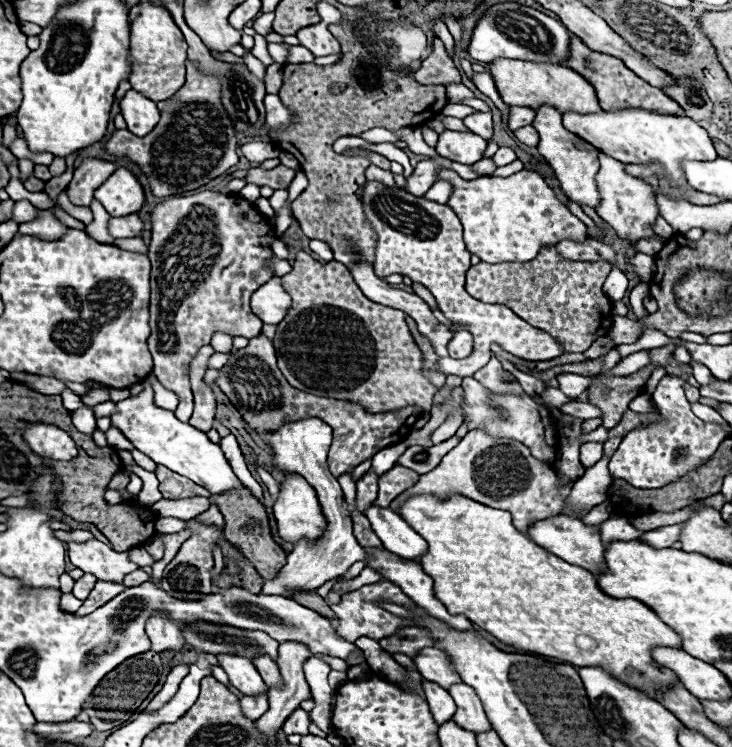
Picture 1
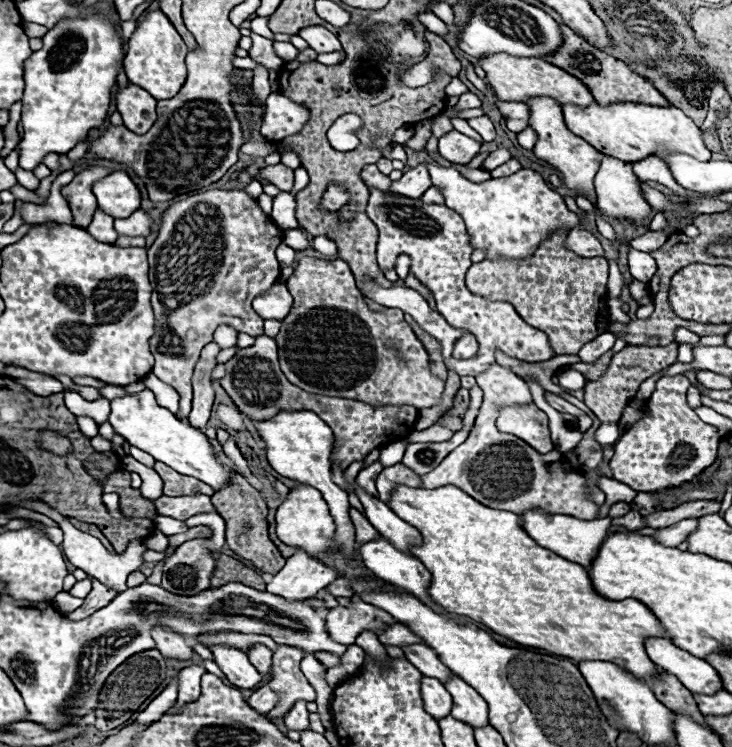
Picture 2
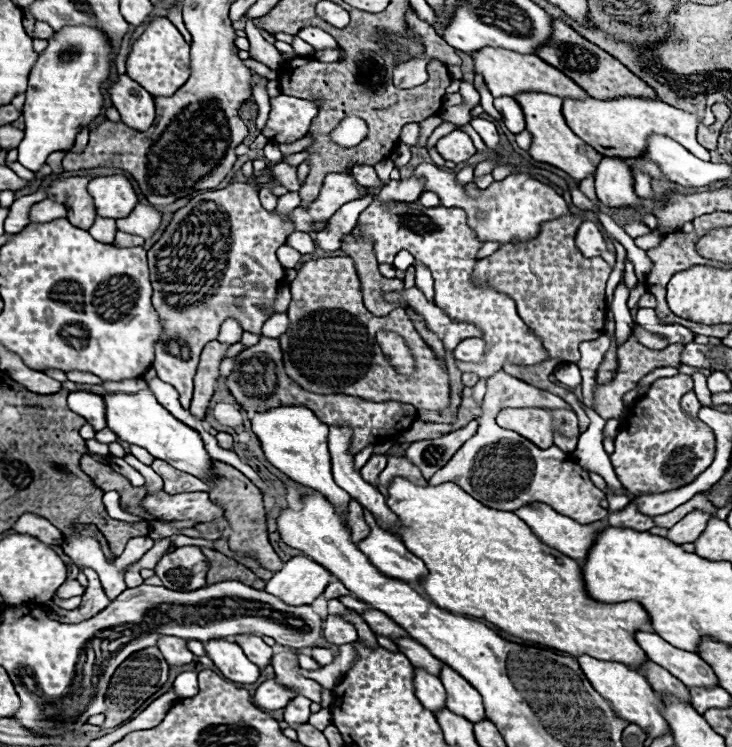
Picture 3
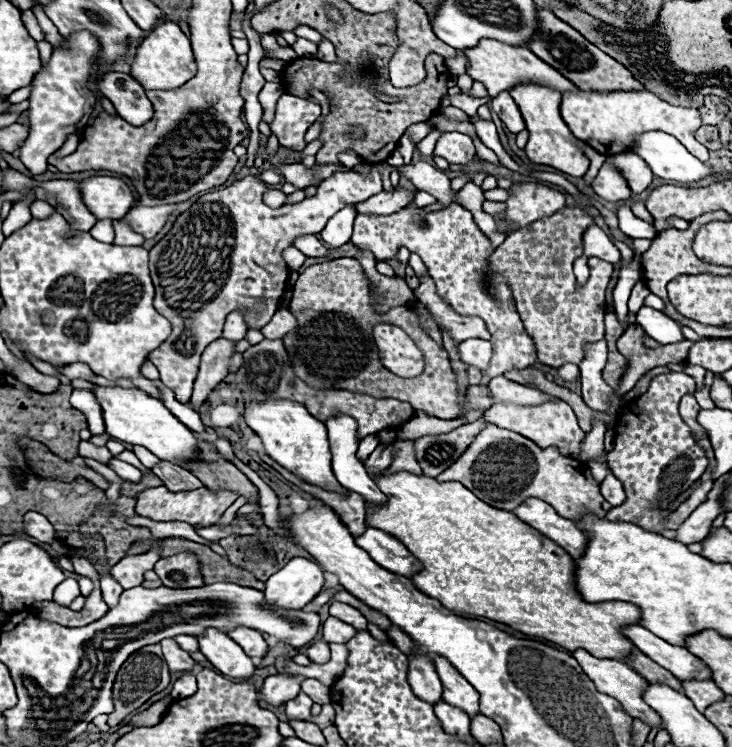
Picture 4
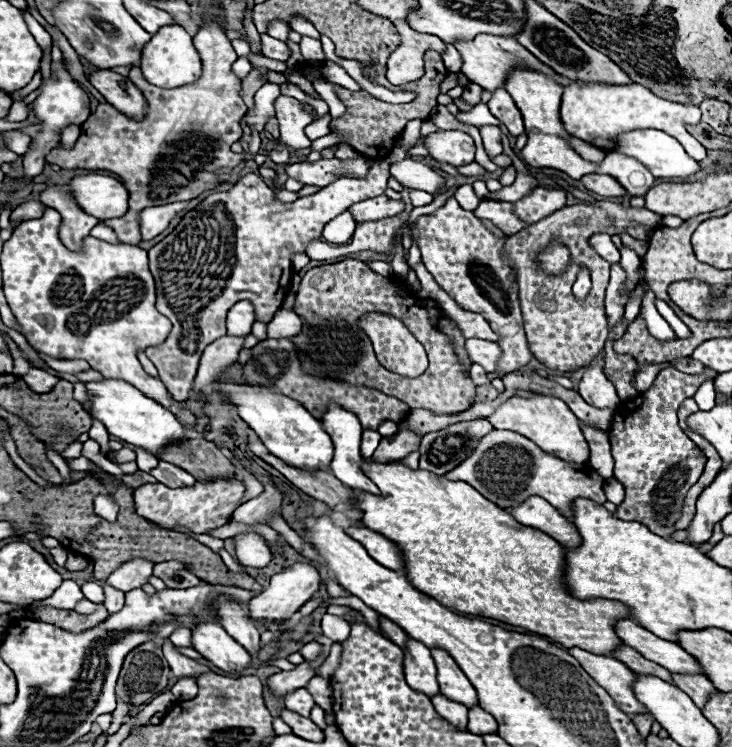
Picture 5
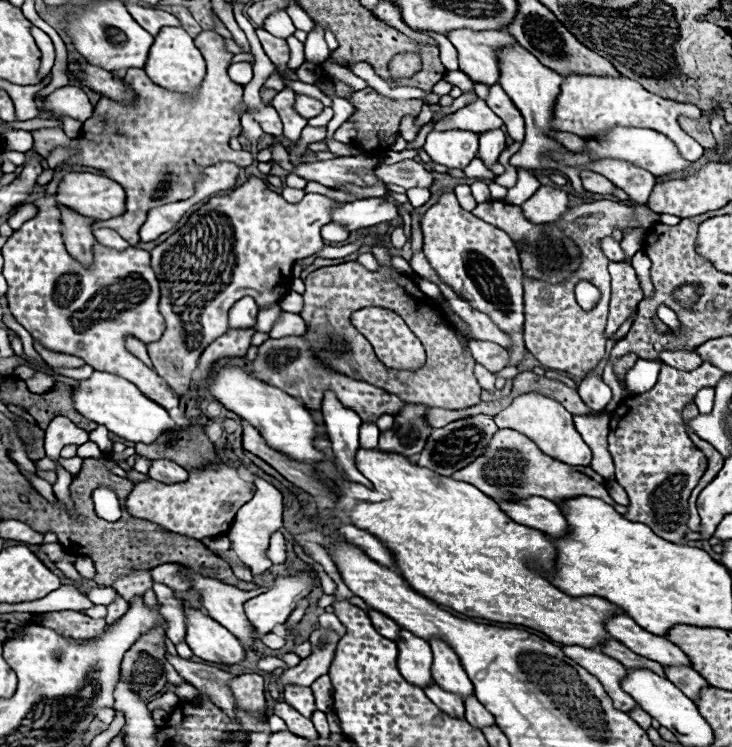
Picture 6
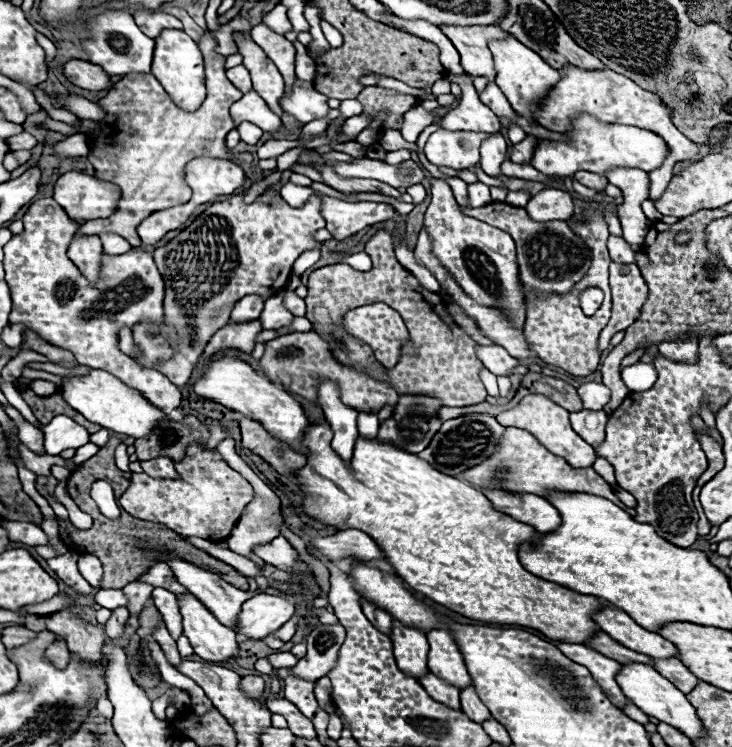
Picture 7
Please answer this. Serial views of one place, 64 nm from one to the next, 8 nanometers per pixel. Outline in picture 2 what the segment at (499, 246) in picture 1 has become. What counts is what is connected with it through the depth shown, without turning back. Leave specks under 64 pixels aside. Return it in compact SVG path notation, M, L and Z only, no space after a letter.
M428 164L432 186L438 186L444 194L444 204L462 214L474 248L486 248L490 260L494 258L526 258L538 242L548 238L556 228L576 228L580 218L570 212L564 198L550 190L540 174L534 170L518 170L506 178L492 178L484 184L474 184L460 176L454 168Z

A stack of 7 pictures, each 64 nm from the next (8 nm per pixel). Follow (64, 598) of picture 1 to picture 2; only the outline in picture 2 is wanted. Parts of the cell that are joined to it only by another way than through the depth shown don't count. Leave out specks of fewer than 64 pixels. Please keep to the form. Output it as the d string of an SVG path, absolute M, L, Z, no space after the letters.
M62 591L54 597L53 603L60 612L72 612L82 606L84 600L70 596L67 592Z

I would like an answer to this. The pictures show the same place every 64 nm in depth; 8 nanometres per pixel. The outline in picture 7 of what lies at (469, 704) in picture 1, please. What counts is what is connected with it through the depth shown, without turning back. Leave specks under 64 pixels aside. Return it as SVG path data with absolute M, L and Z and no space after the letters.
M434 628L428 632L430 652L428 652L428 668L436 676L444 678L446 682L466 688L470 684L470 676L464 664L464 656L460 654L460 648L446 628Z

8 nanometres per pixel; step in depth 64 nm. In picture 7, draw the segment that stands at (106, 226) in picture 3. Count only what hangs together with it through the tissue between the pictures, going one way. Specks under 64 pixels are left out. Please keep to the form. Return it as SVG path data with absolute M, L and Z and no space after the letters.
M108 232L108 234L100 234L100 238L102 238L102 244L104 244L104 252L108 256L120 256L120 254L126 254L126 252L132 250L132 246L124 238L120 238L118 234Z

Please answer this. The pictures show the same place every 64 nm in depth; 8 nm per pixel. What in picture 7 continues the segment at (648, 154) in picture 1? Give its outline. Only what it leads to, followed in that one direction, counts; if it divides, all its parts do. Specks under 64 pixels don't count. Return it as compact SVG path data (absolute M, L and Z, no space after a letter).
M564 66L560 72L562 72L560 82L554 84L554 88L548 92L548 96L544 96L544 100L540 100L540 104L536 108L538 124L542 124L544 128L548 128L552 132L564 132L570 128L570 120L576 114L588 112L602 122L628 124L628 126L648 128L650 132L656 132L668 144L668 156L666 156L664 164L648 173L650 200L656 202L664 194L664 188L668 186L668 182L672 180L676 161L692 160L698 154L698 146L692 140L688 140L672 124L670 110L662 104L662 100L656 94L642 90L636 82L628 80L626 76L620 76L612 70L582 70L576 66Z

